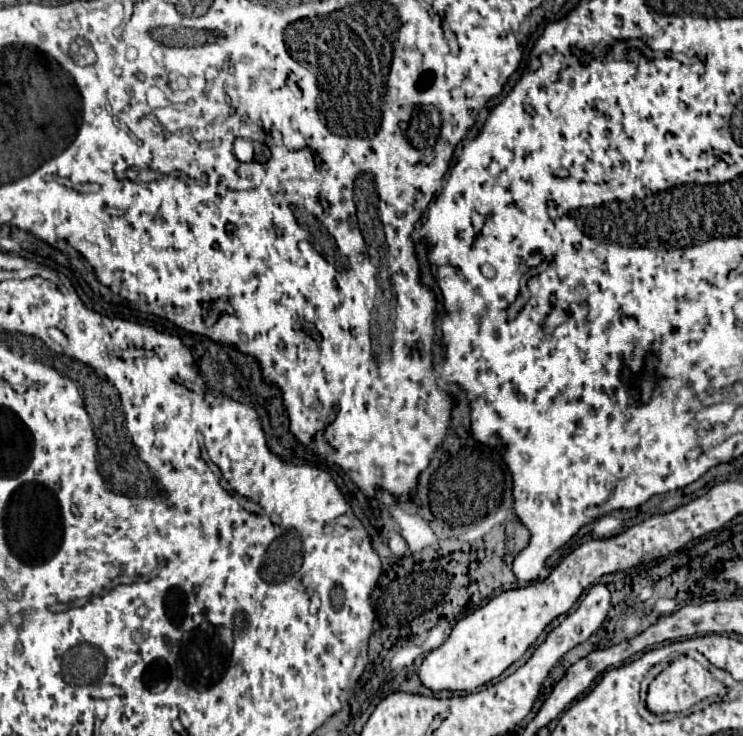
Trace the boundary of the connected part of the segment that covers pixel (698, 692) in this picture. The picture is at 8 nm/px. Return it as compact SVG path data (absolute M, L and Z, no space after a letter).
M679 656L669 664L669 668L661 670L661 674L651 682L649 694L647 694L647 708L653 714L665 714L665 712L683 712L691 708L695 702L705 700L707 696L725 696L727 688L721 686L709 670L699 666L695 660L687 656Z

